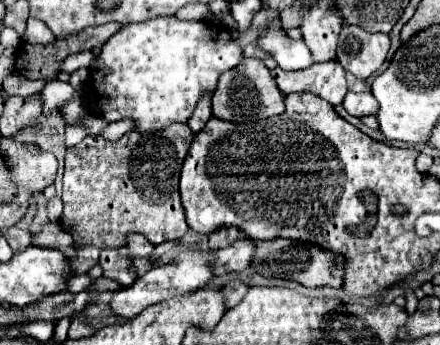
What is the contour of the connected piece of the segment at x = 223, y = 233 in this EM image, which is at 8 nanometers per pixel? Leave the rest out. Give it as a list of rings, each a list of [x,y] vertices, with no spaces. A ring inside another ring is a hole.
[[[221,228],[209,236],[209,248],[219,250],[235,244],[241,238],[241,232],[237,228]]]

